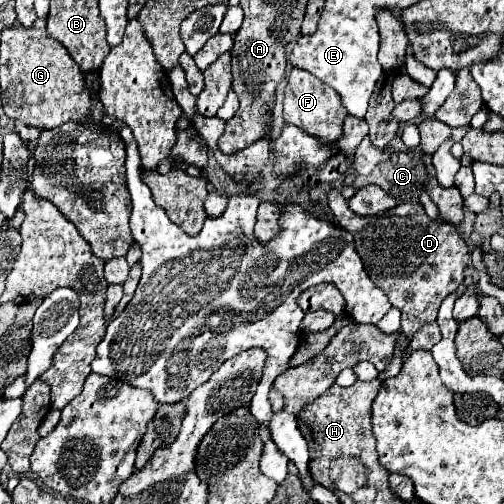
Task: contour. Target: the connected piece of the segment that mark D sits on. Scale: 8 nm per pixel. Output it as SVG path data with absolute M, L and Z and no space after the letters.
M337 189L327 193L327 201L333 219L353 235L355 251L367 275L385 291L391 305L401 311L401 331L413 337L421 325L433 323L441 301L463 283L463 271L471 259L465 239L457 235L457 227L431 221L419 201L401 203L381 215L367 217L353 213Z

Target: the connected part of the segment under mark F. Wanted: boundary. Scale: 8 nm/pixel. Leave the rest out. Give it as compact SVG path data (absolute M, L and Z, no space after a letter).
M293 69L289 83L285 87L285 105L283 105L283 117L285 123L297 125L301 129L305 129L305 133L311 133L323 141L337 141L343 133L343 119L347 115L345 107L341 103L333 103L333 99L339 99L339 93L325 85L323 81L319 81L317 77L313 77L307 71L299 71Z

